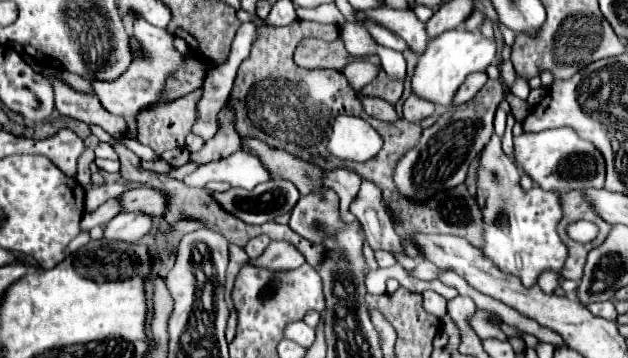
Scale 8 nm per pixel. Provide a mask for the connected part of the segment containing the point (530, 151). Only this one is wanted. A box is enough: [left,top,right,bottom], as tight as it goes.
[514,128,606,192]

